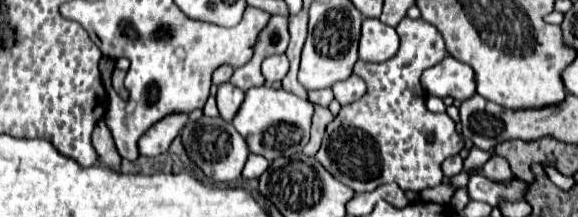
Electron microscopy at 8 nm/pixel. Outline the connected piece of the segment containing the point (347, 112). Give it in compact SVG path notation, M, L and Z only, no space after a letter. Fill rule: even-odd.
M405 17L399 23L399 37L401 37L401 47L393 59L389 59L385 63L365 63L365 61L355 63L353 73L363 77L363 81L367 83L367 93L359 101L345 105L341 109L341 113L329 123L329 127L325 131L323 145L317 153L317 161L335 179L339 179L347 187L351 187L355 193L375 191L379 185L393 183L393 181L405 191L421 193L423 189L429 189L429 187L435 187L441 183L441 179L443 179L441 163L447 157L459 155L459 151L465 147L463 137L455 129L455 121L447 113L427 111L425 91L419 83L421 73L425 69L437 65L447 55L443 37L431 23L427 23L423 19L409 19L409 17ZM429 133L435 135L433 143L427 141Z

